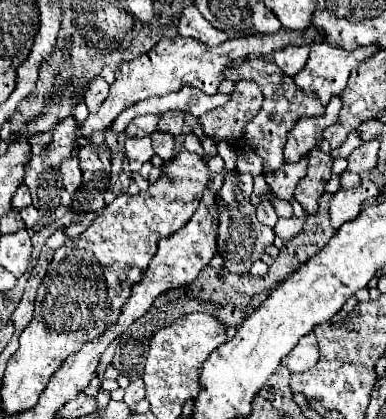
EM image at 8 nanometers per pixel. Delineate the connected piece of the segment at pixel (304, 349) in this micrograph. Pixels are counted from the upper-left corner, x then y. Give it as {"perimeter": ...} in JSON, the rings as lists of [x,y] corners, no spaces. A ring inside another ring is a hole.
{"perimeter":[[[311,332],[299,340],[299,344],[283,358],[281,364],[287,366],[291,372],[305,372],[313,368],[317,360],[319,360],[319,346],[317,346],[317,338]]]}

